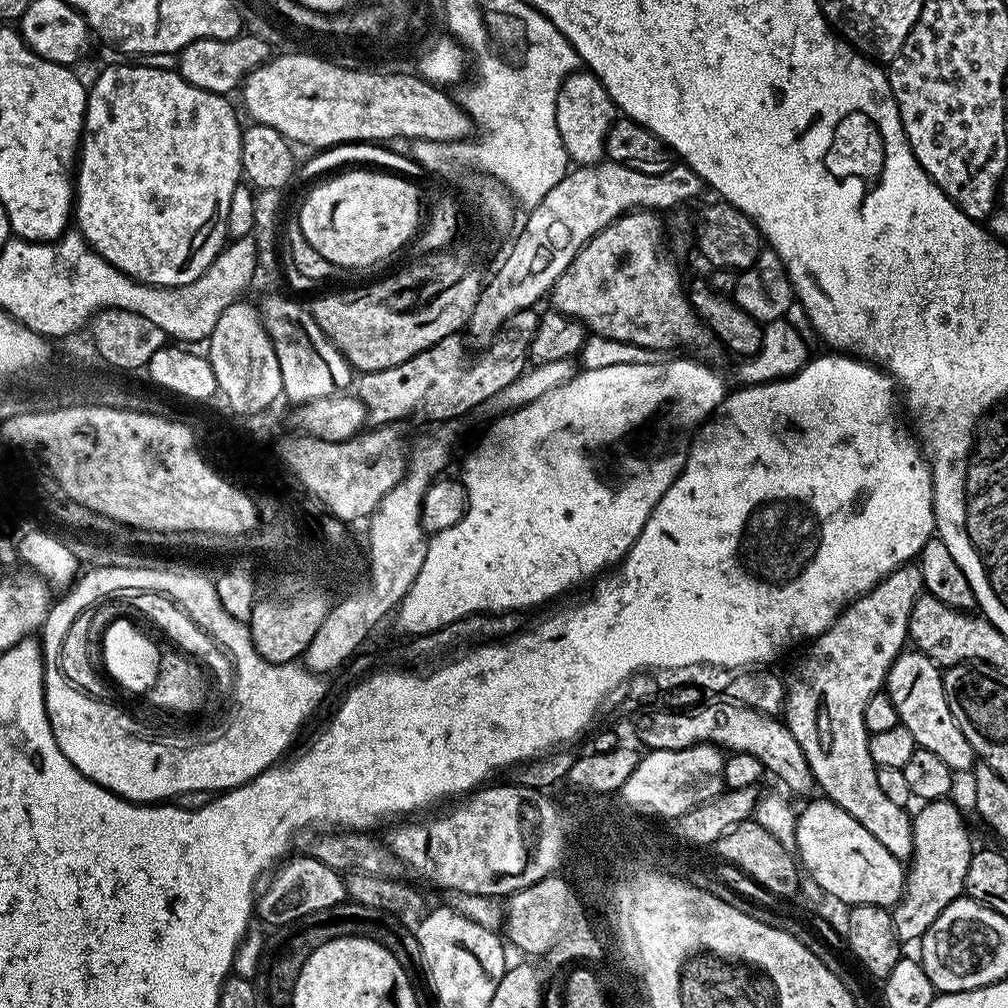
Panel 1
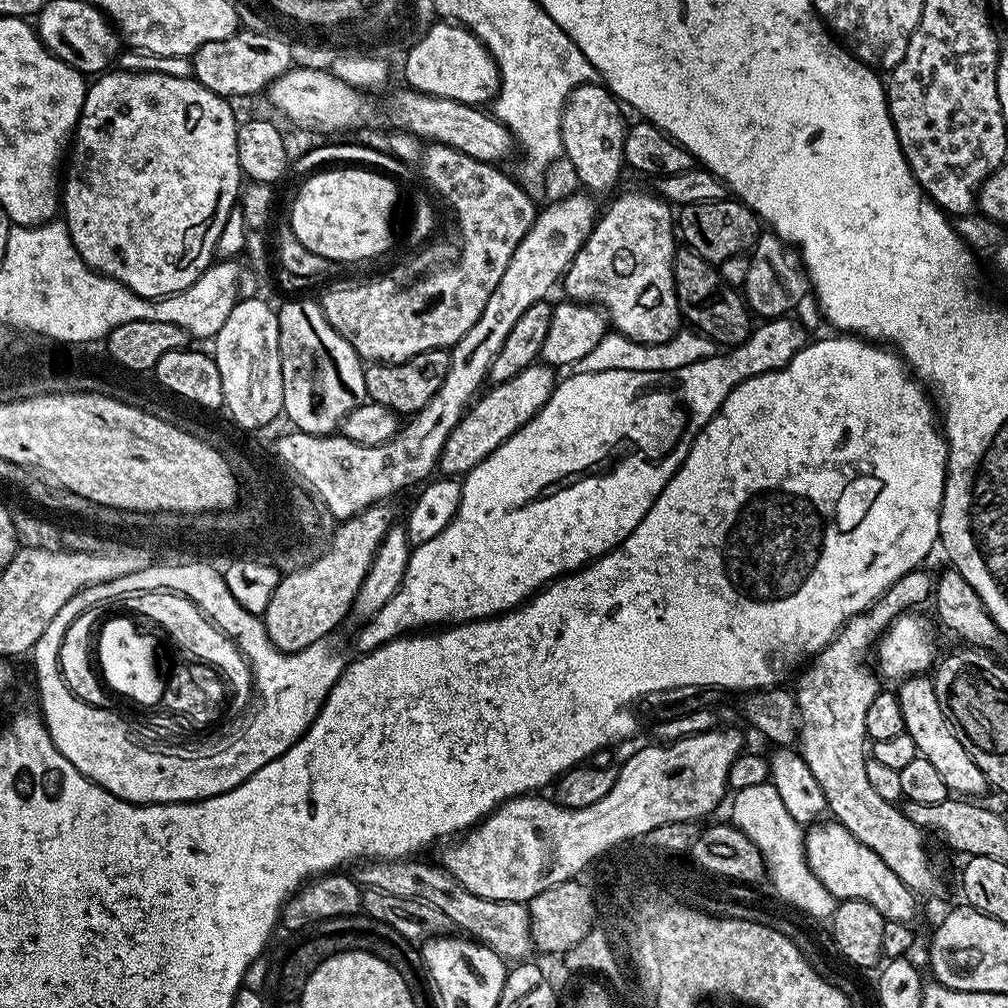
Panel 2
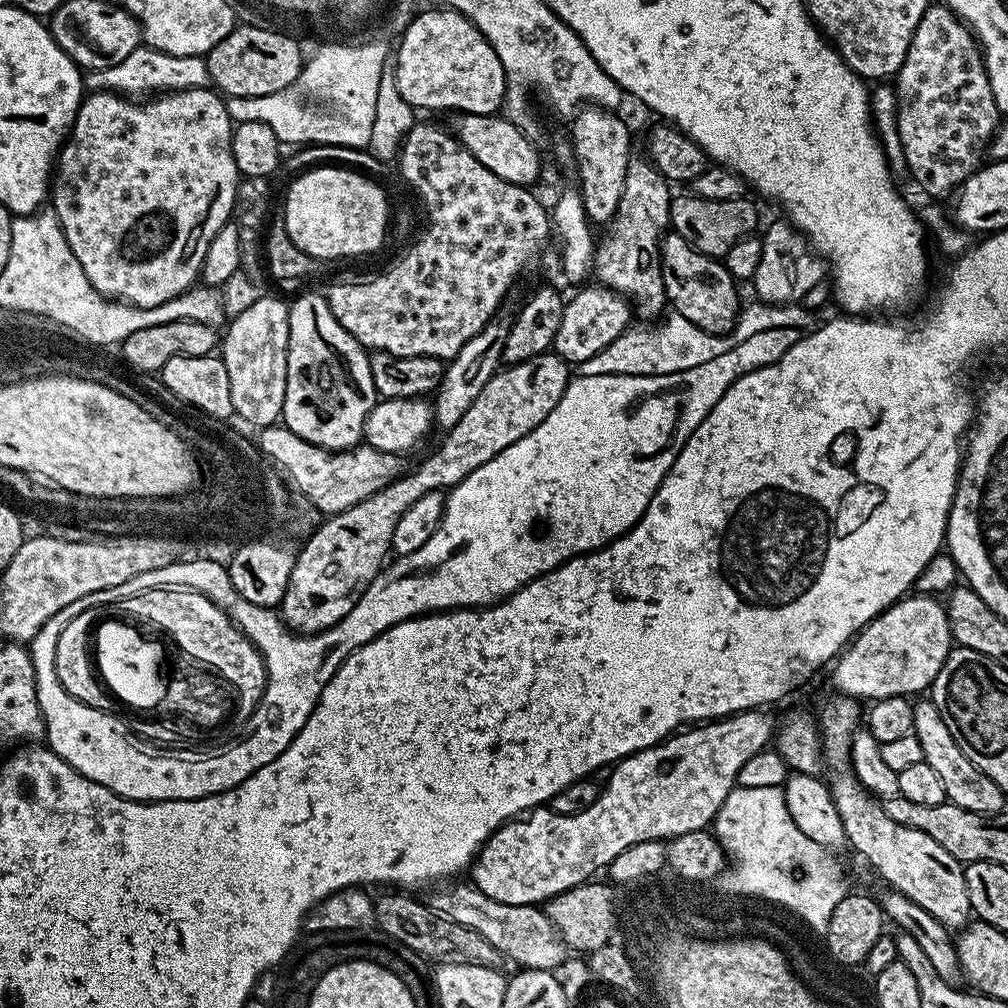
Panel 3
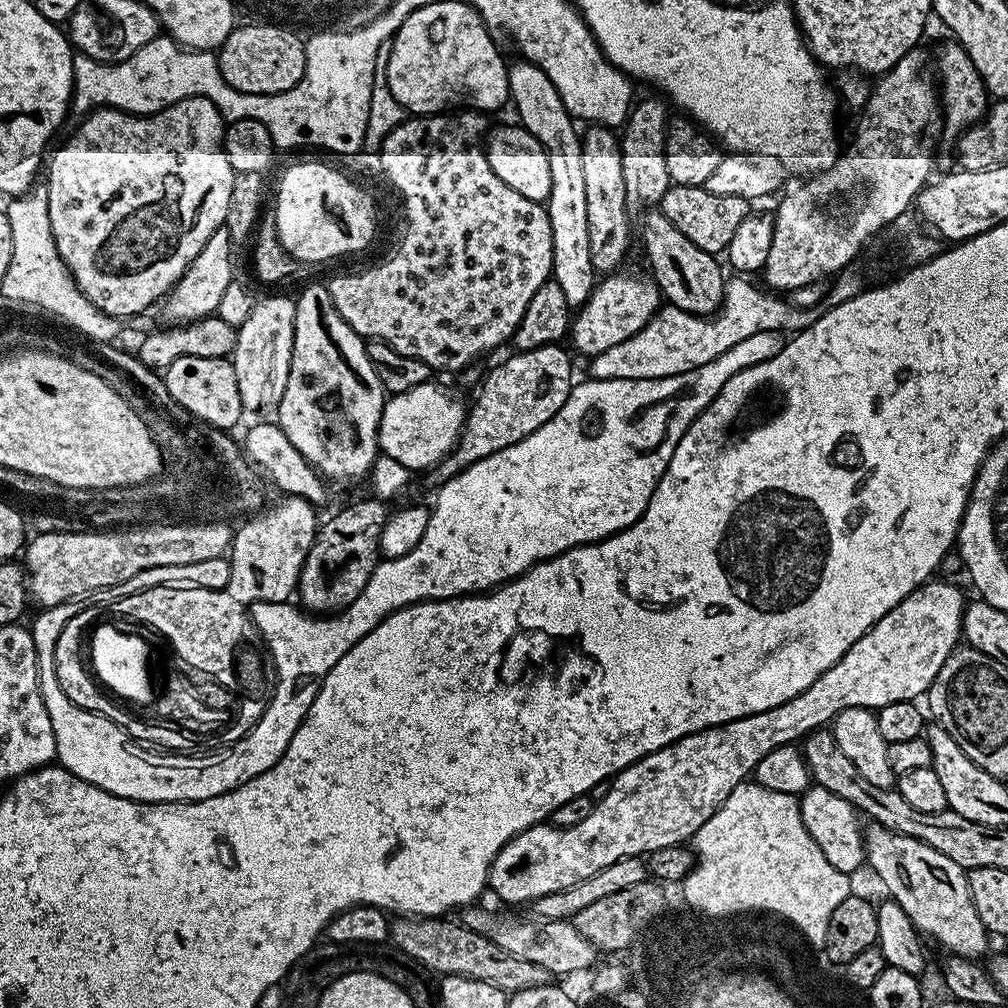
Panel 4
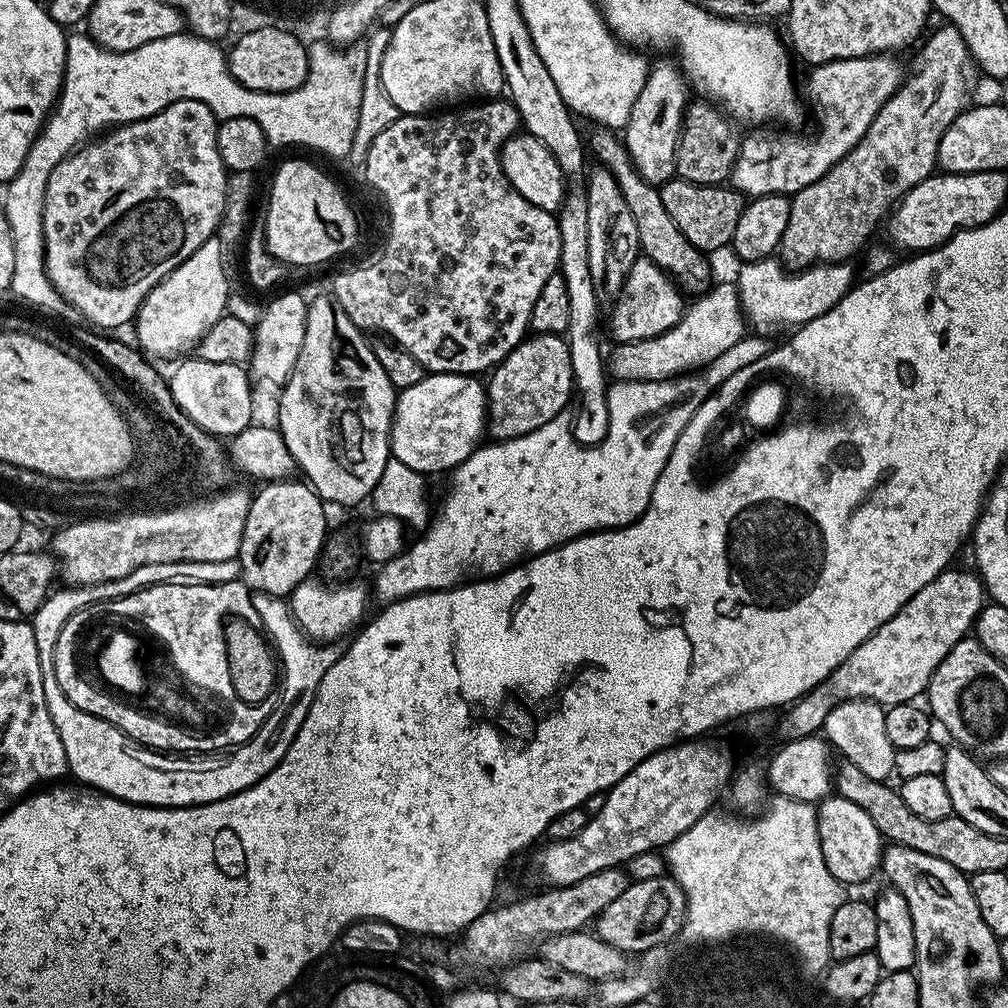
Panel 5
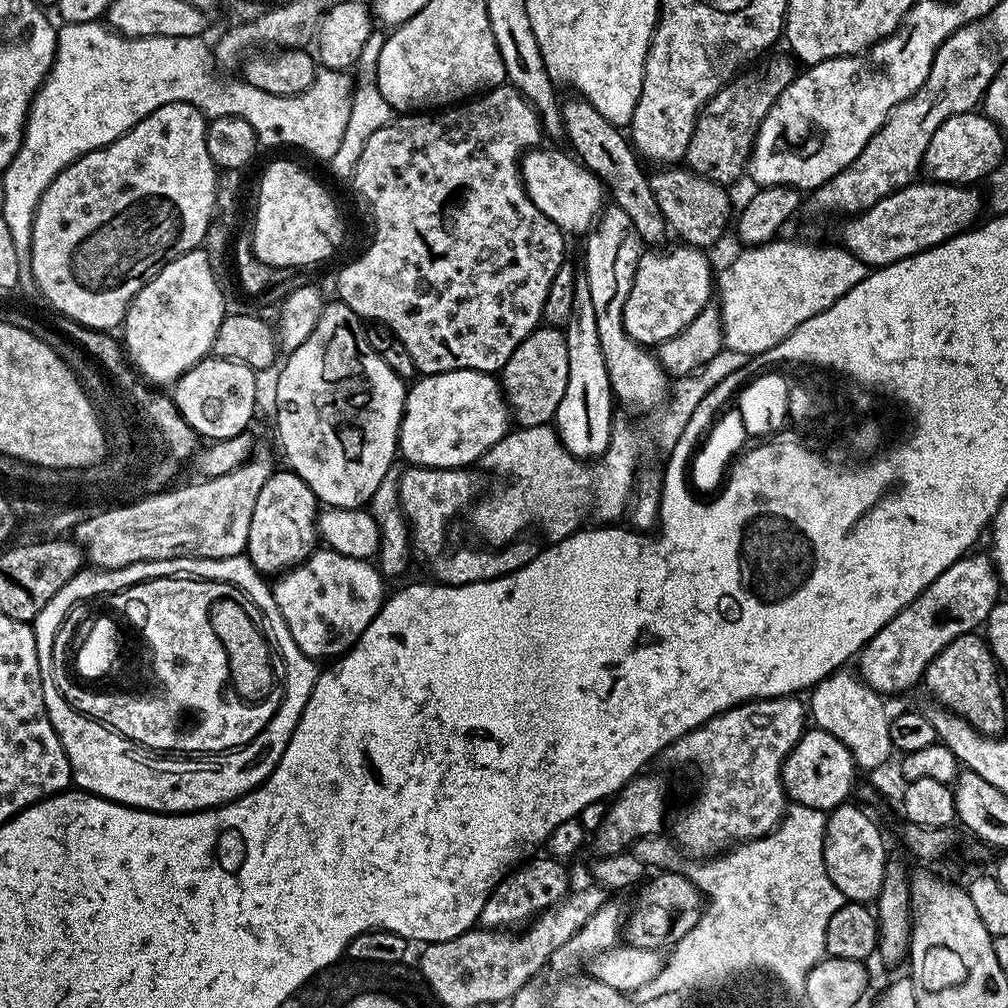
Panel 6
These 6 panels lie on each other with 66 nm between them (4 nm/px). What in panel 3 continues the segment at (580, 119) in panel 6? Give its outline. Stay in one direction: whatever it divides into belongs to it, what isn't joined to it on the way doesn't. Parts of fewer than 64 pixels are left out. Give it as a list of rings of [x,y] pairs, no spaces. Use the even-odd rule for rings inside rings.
[[[669,231],[661,239],[659,246],[664,298],[671,311],[710,335],[728,335],[742,309],[742,299],[740,300],[739,294],[736,293],[737,281],[733,280],[726,270],[723,259],[694,250],[694,246],[686,242],[686,238],[673,231]]]

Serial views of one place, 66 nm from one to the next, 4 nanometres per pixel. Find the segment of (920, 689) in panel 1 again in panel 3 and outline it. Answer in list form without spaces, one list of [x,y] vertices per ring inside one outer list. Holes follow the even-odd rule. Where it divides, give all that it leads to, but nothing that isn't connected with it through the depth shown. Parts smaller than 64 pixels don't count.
[[[931,699],[921,700],[924,701],[919,701],[914,710],[914,734],[918,742],[922,742],[924,763],[937,772],[938,778],[942,778],[942,786],[946,786],[947,803],[987,816],[997,816],[999,812],[1005,811],[1006,793],[989,776],[982,774],[982,770],[978,770],[978,766],[974,766],[974,762],[966,758],[966,754],[962,754],[958,742],[954,742],[954,734],[946,730],[946,722],[942,722],[942,714],[938,714]]]

